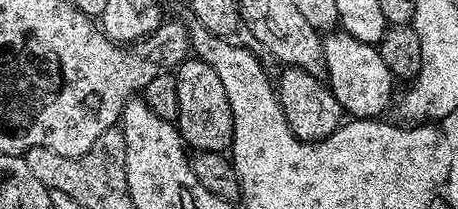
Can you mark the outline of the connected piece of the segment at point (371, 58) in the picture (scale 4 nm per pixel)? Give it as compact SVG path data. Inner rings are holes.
M332 31L324 37L324 72L326 84L341 110L354 119L380 119L392 105L396 79L383 62L379 48L358 43L346 32Z

